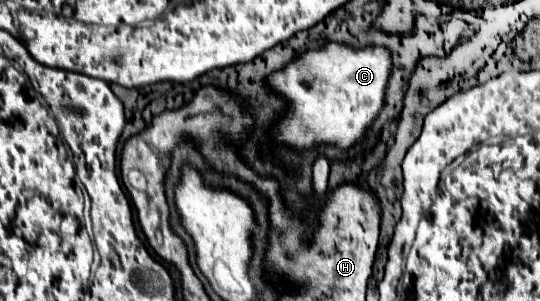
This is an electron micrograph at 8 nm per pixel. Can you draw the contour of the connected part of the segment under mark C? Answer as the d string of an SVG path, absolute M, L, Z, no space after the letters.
M325 44L319 52L305 52L285 70L269 76L267 84L289 100L289 110L273 128L273 138L293 148L333 144L347 150L365 136L385 100L385 84L391 70L391 54L385 48L345 48Z

